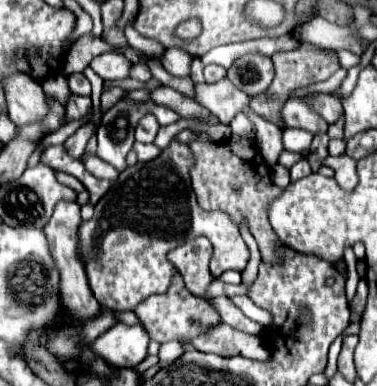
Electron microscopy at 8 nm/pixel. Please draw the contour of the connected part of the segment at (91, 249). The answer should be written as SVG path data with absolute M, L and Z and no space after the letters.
M171 139L171 143L149 163L135 163L127 167L111 185L107 195L103 195L95 207L93 219L85 221L79 227L79 259L85 265L85 273L89 279L89 287L95 299L109 309L131 311L139 301L153 293L167 293L177 275L173 263L169 263L167 253L177 245L185 243L187 237L205 235L213 245L211 257L211 275L219 277L227 269L243 271L249 261L249 249L241 239L239 227L235 225L225 211L205 211L199 207L197 197L191 187L191 169L195 165L193 151L187 143Z

